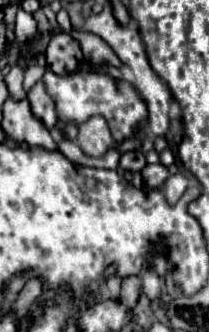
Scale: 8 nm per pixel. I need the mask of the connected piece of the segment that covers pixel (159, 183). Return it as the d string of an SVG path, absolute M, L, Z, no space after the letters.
M157 163L157 165L145 165L141 175L143 175L143 181L147 183L147 187L155 189L155 187L163 187L165 179L169 177L169 171L165 165Z

